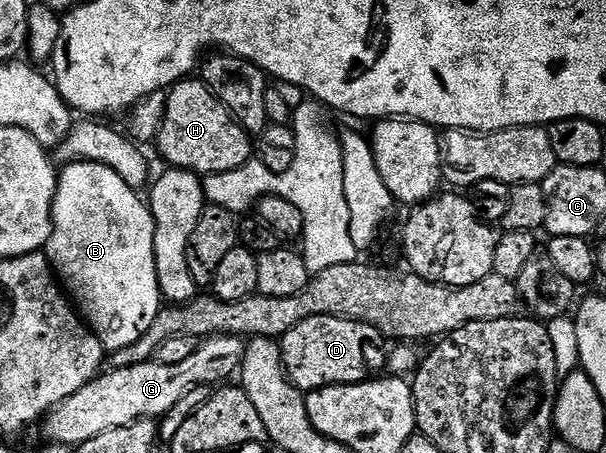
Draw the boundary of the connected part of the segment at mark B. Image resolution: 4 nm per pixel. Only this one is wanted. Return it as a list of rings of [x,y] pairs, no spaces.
[[[76,160],[58,173],[59,185],[51,207],[51,237],[45,255],[51,261],[66,295],[108,353],[133,346],[145,335],[161,307],[154,262],[154,218],[144,197],[130,188],[109,166]]]

